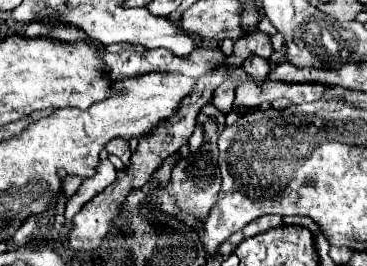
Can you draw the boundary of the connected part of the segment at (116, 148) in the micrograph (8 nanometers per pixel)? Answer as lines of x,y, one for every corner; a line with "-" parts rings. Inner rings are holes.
115,137
115,139
111,139
109,143
107,143
107,153
113,153
113,155
117,155
125,165
129,163
129,157
131,157
131,149
129,149
129,143
125,141
125,139
119,139
119,137

